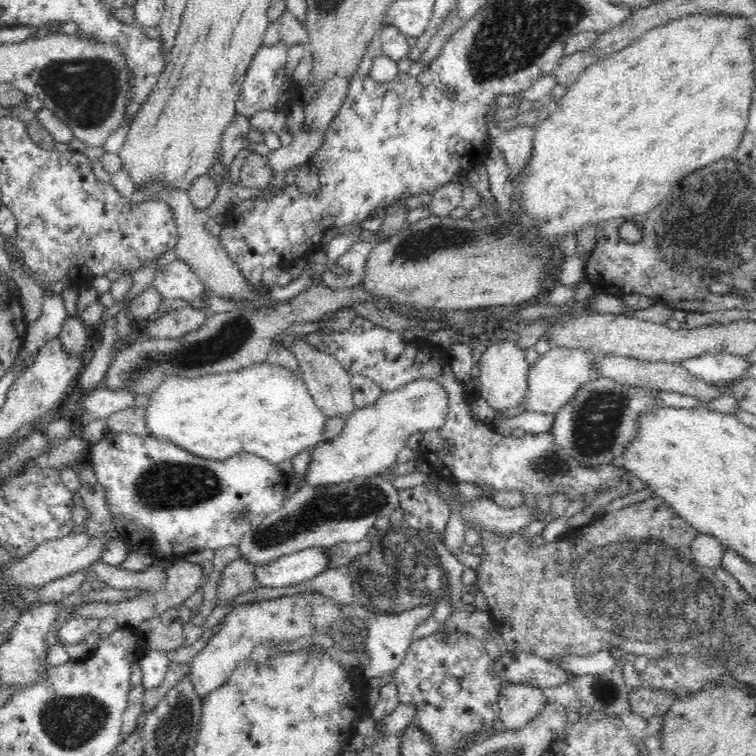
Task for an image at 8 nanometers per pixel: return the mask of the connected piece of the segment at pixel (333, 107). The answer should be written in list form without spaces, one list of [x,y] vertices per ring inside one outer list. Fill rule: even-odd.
[[[343,76],[330,78],[323,90],[306,106],[304,106],[303,128],[310,132],[324,131],[333,121],[334,115],[344,100],[348,98],[351,80]]]

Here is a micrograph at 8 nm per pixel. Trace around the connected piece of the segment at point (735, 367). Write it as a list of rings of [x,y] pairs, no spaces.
[[[703,354],[702,356],[685,358],[679,362],[682,368],[686,368],[690,374],[706,382],[728,386],[736,379],[742,378],[745,370],[752,364],[747,356],[728,354]]]

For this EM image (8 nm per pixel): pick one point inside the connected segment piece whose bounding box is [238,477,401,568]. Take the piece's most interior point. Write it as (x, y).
(345, 512)

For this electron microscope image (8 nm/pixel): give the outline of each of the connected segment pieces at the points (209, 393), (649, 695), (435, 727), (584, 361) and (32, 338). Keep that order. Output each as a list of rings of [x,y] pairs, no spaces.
[[[267,360],[227,373],[209,374],[198,378],[166,376],[164,382],[150,395],[145,414],[149,436],[168,441],[188,453],[216,461],[246,452],[277,465],[306,450],[316,448],[324,438],[327,418],[316,406],[303,377],[268,363]]]
[[[640,686],[631,691],[628,702],[634,716],[648,721],[654,716],[663,716],[668,712],[676,698],[673,692]]]
[[[458,631],[452,637],[445,637],[440,633],[433,633],[420,639],[414,639],[401,665],[387,679],[396,684],[399,704],[411,704],[416,709],[416,718],[411,725],[423,730],[429,738],[435,752],[441,754],[450,752],[454,746],[458,746],[460,740],[464,740],[470,734],[479,733],[481,730],[492,727],[498,722],[500,714],[499,696],[502,682],[498,677],[492,676],[490,664],[492,659],[486,651],[482,640],[465,632]]]
[[[554,345],[546,354],[541,354],[534,365],[529,366],[527,374],[528,390],[526,393],[526,410],[538,414],[556,414],[562,406],[566,406],[578,390],[598,378],[596,367],[592,365],[596,355],[588,349],[570,348]]]
[[[51,294],[43,300],[38,320],[27,323],[27,335],[18,355],[22,370],[25,370],[33,358],[39,355],[40,349],[46,342],[59,336],[66,317],[66,307],[61,295]]]

